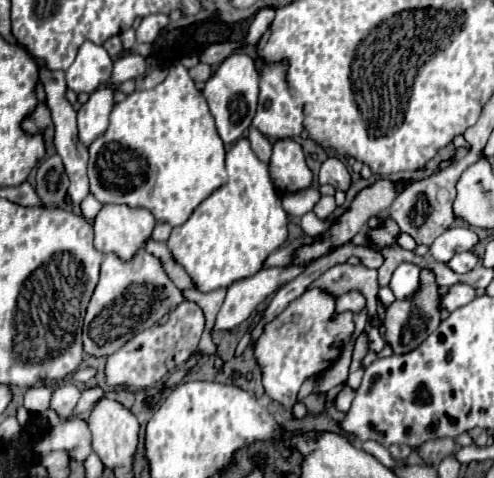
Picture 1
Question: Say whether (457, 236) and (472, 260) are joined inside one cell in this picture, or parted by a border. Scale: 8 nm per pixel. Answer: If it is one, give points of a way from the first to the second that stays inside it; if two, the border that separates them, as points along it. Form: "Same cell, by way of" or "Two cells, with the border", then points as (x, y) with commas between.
Two cells, with the border (446, 263), (450, 261), (450, 259), (454, 257), (455, 254), (463, 253), (466, 251), (473, 251)

